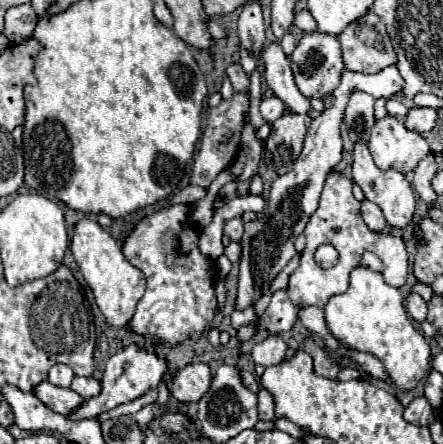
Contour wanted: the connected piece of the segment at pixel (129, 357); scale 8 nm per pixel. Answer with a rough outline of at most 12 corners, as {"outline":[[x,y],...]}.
{"outline":[[138,345],[112,355],[102,391],[70,419],[94,419],[156,389],[166,361]]}

